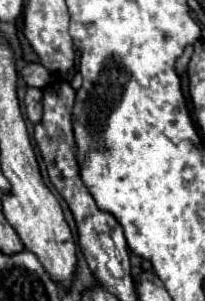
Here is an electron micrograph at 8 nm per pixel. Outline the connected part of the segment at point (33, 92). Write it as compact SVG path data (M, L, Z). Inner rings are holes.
M29 88L27 96L25 96L25 106L27 106L29 122L33 122L33 124L41 122L41 116L43 116L43 92L39 88Z

